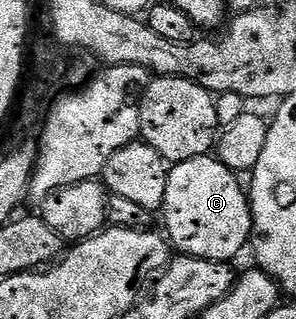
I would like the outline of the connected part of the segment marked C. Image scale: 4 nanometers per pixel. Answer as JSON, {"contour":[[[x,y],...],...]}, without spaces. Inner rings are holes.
{"contour":[[[215,156],[192,158],[170,169],[163,207],[164,233],[184,257],[232,263],[233,257],[250,245],[253,207],[249,205],[246,187],[237,178],[240,177]]]}

